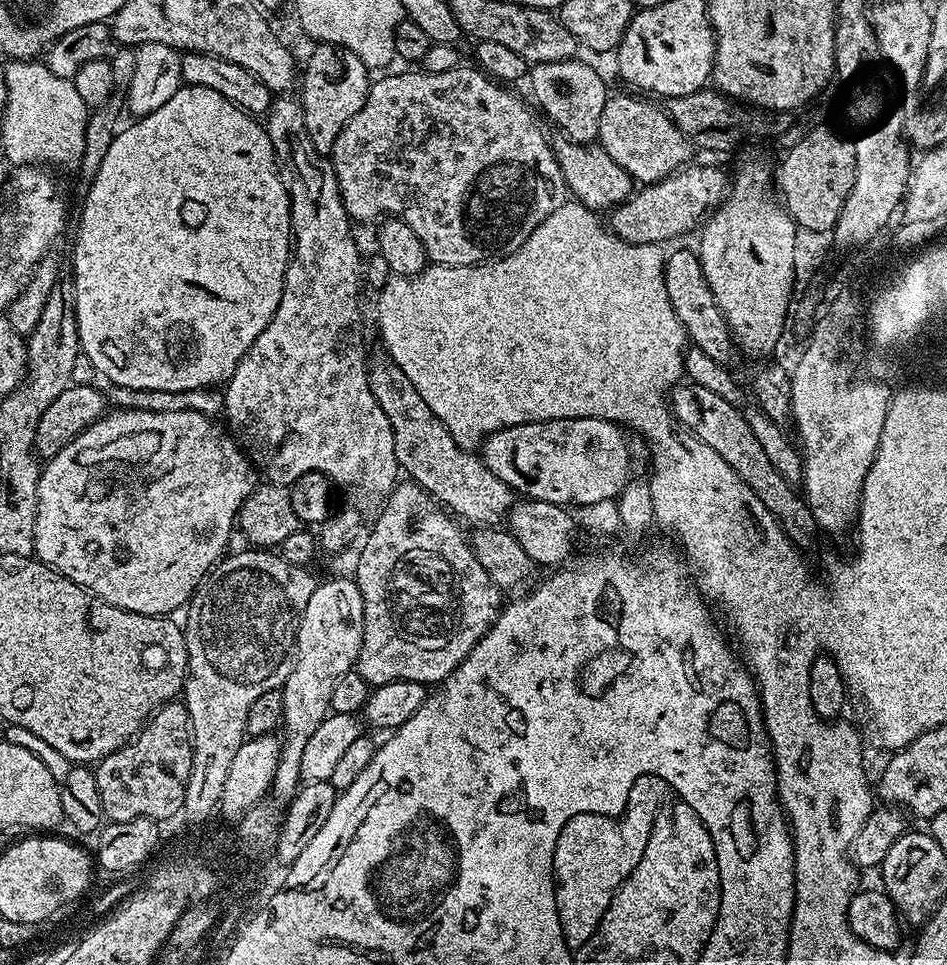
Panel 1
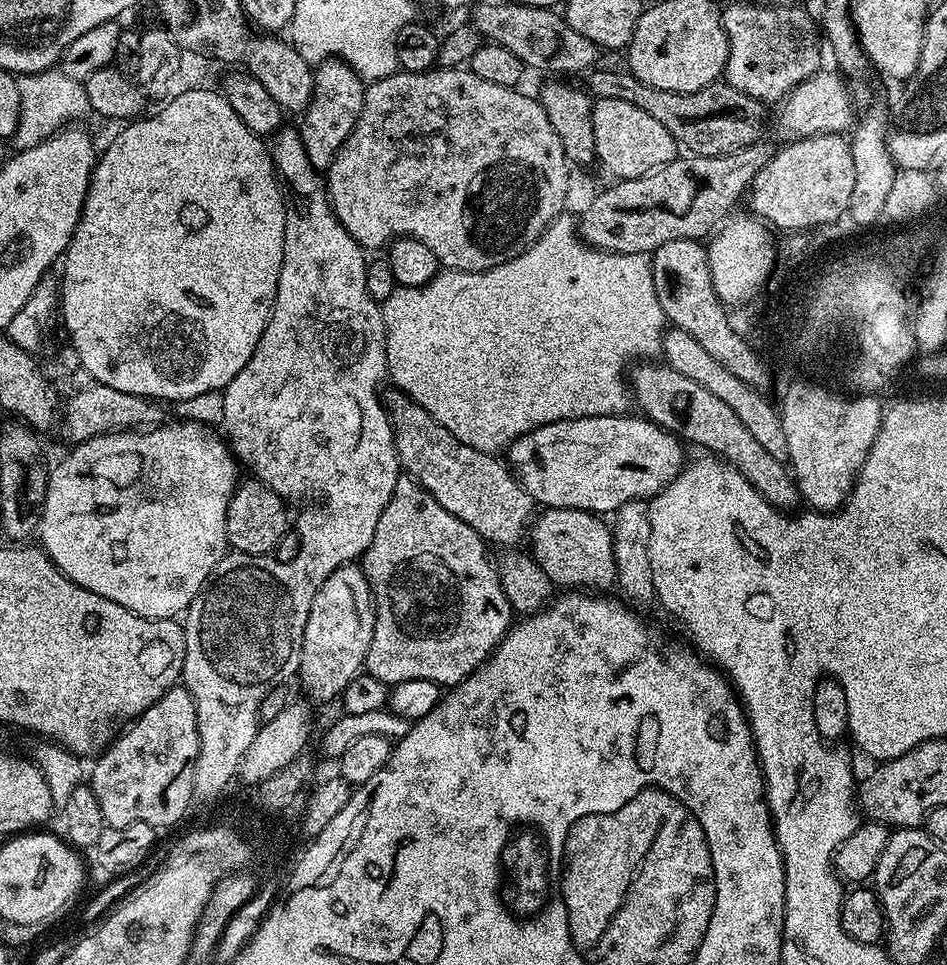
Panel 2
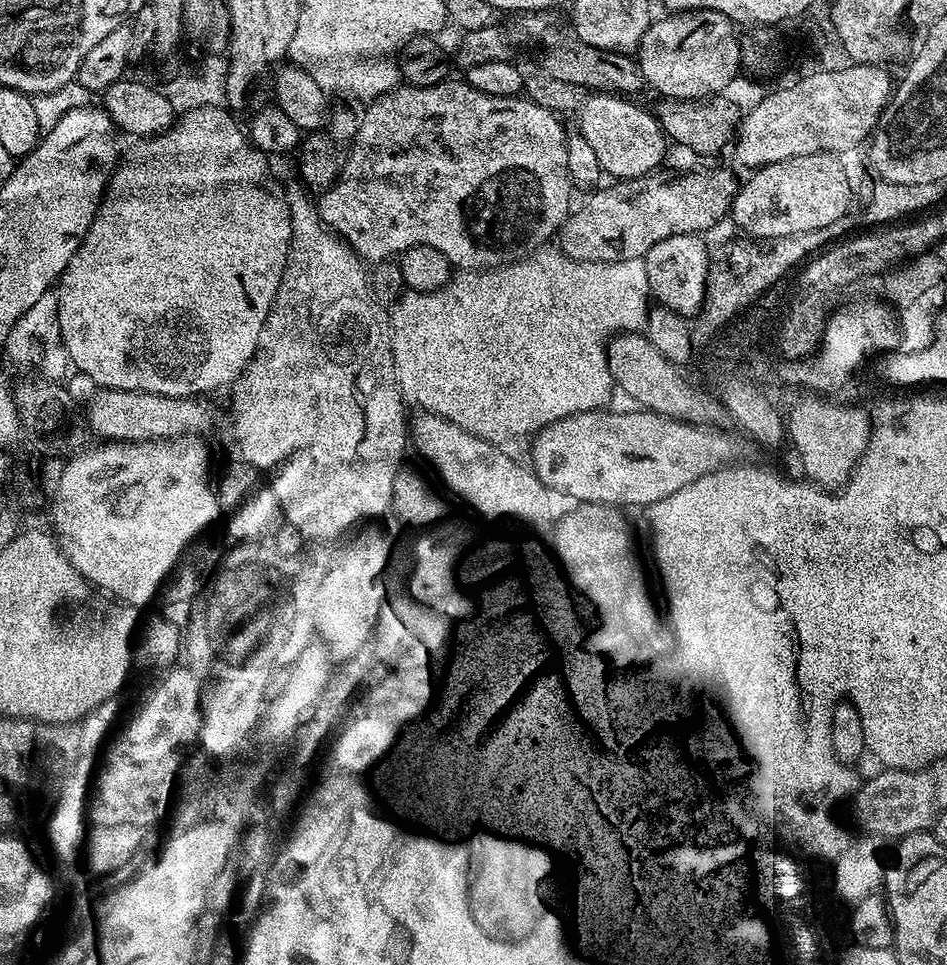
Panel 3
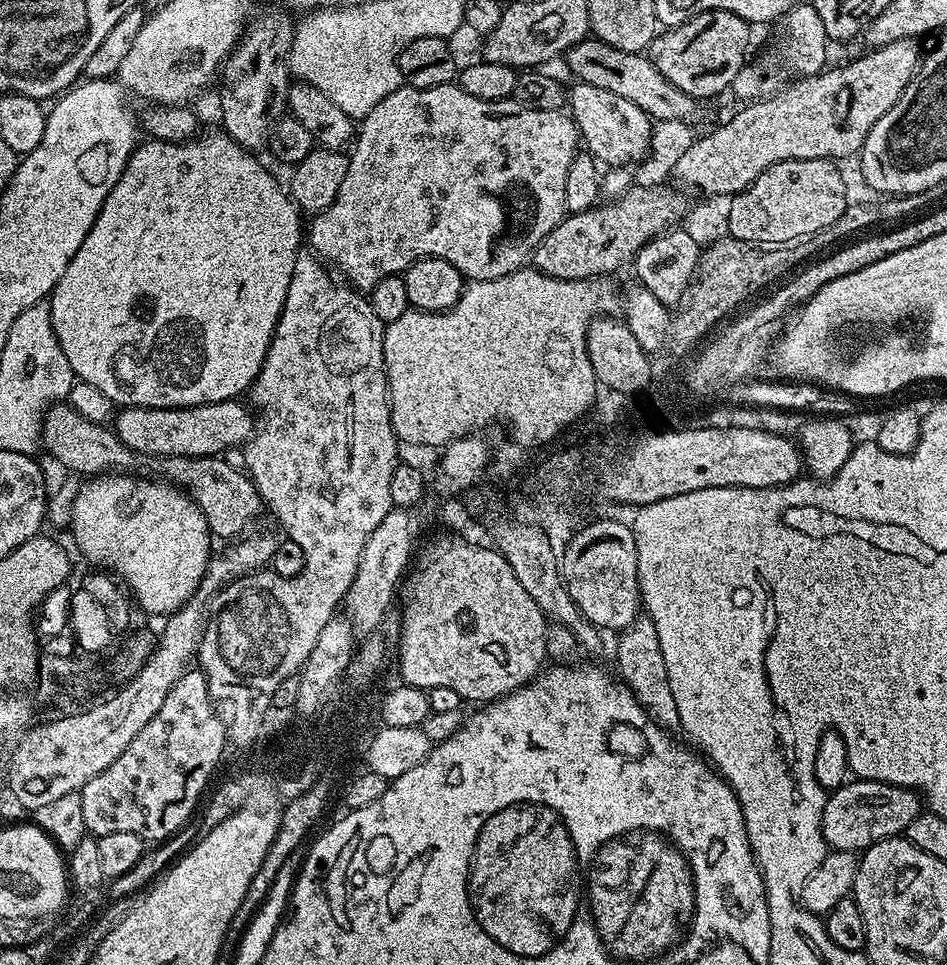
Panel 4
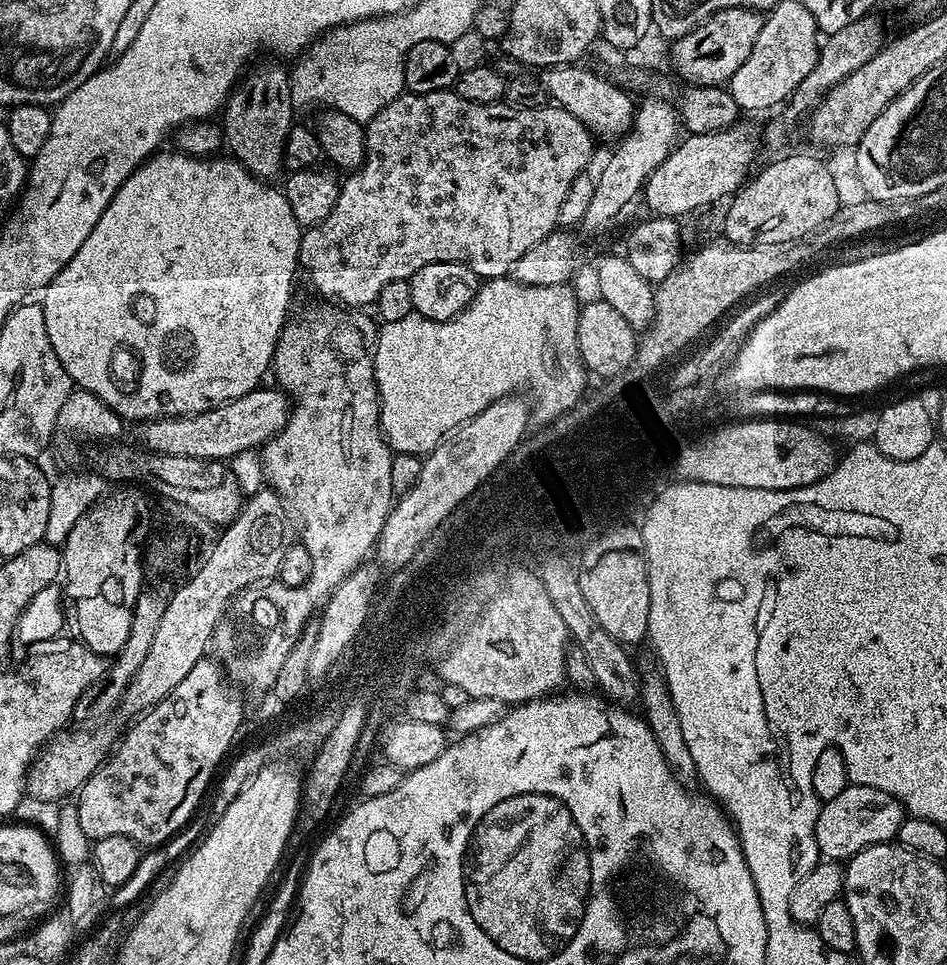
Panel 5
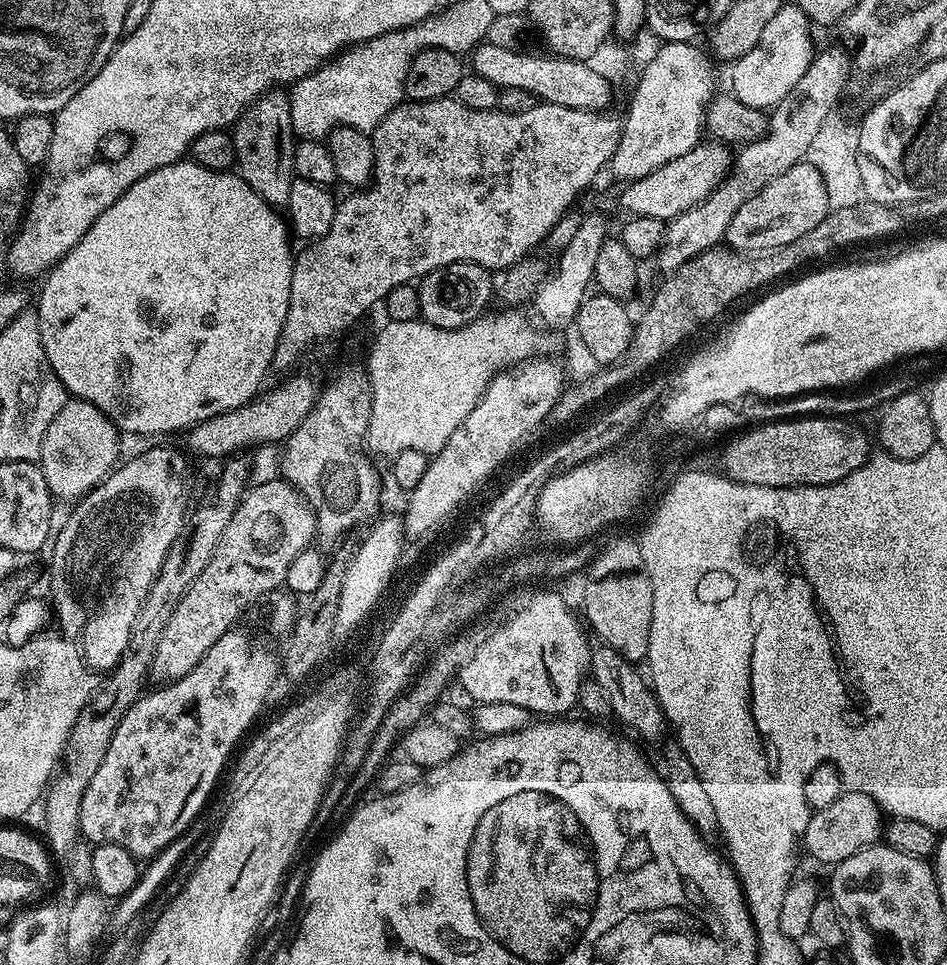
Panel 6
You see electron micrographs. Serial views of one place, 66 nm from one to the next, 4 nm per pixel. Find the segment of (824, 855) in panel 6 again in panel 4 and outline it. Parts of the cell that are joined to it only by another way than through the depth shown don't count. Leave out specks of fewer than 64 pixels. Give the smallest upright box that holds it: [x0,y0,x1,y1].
[820,778,921,853]

